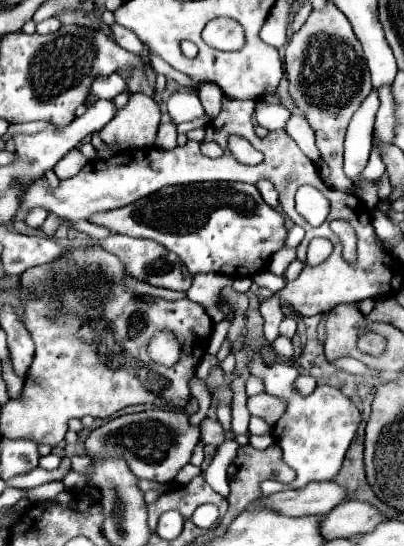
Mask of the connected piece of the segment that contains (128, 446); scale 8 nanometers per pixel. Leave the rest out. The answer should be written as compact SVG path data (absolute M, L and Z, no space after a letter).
M145 410L137 414L125 414L115 420L109 420L101 428L95 428L89 438L83 442L87 454L113 454L125 456L129 468L137 478L155 480L169 484L175 480L177 472L189 464L195 444L199 442L201 428L189 424L189 416L175 410Z

